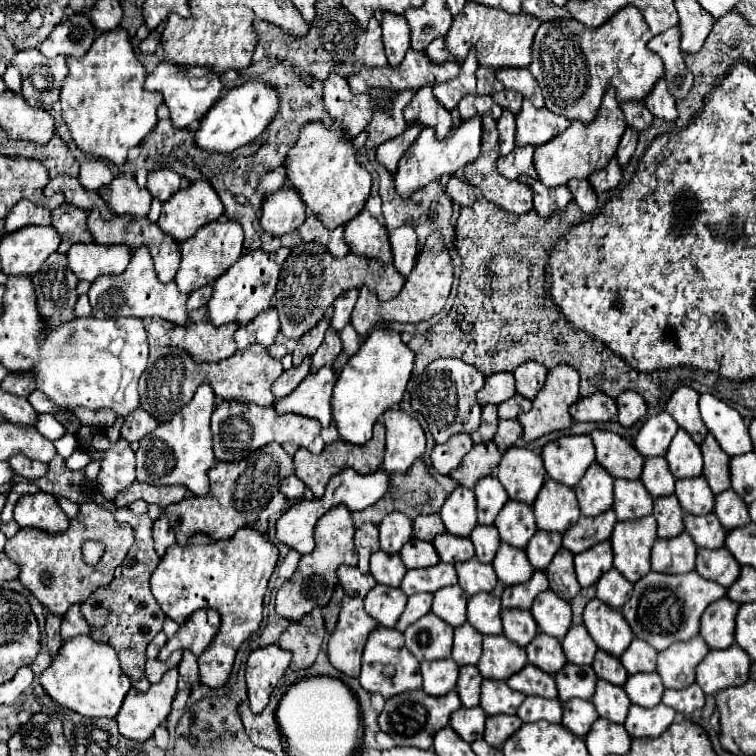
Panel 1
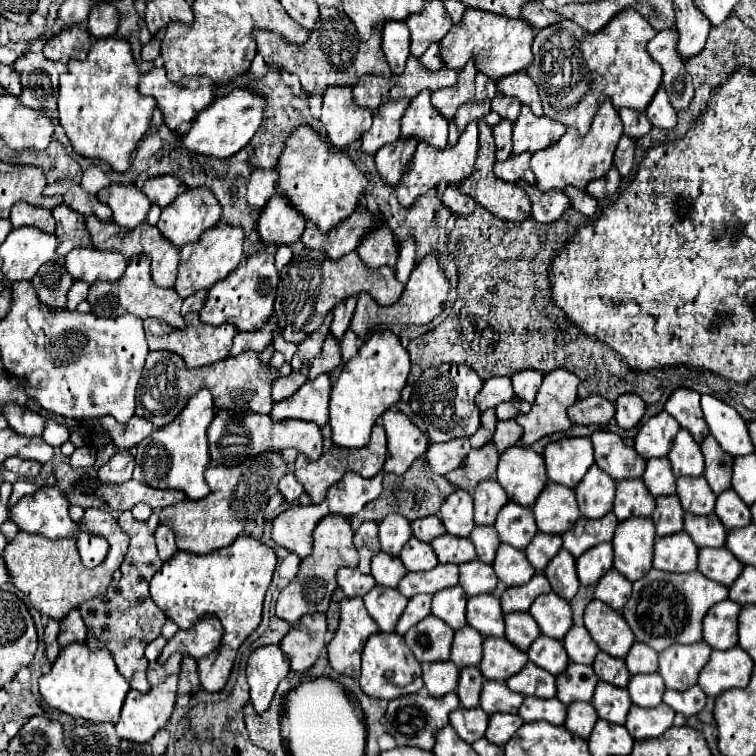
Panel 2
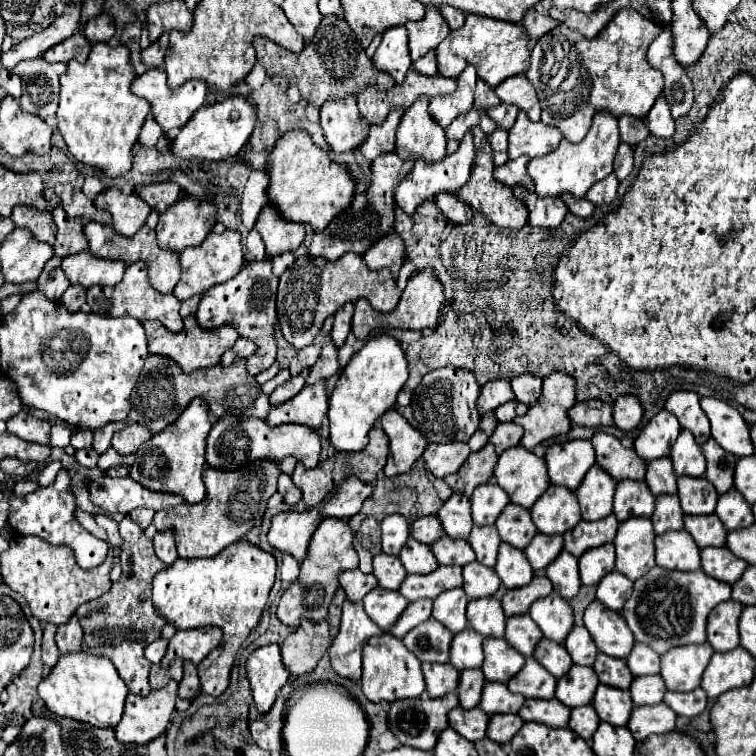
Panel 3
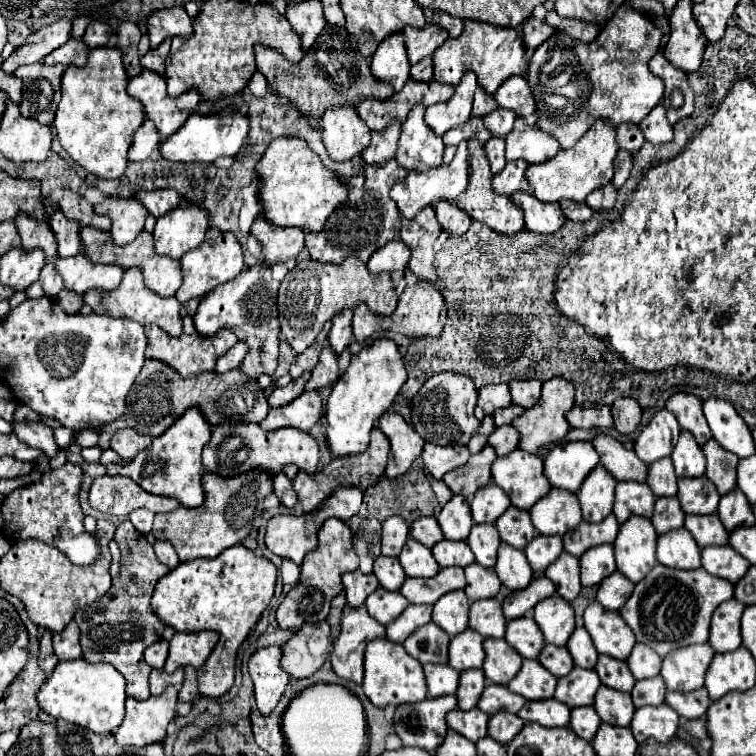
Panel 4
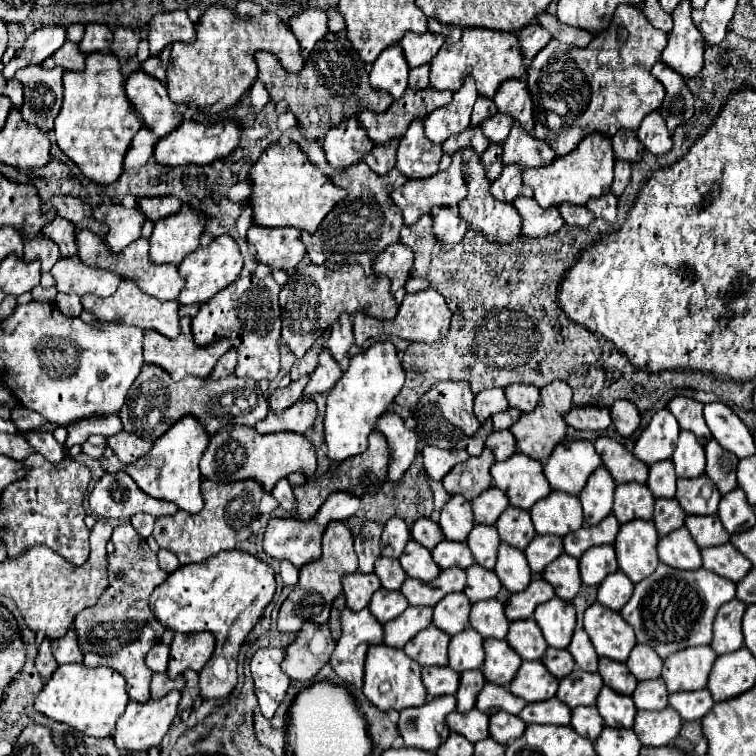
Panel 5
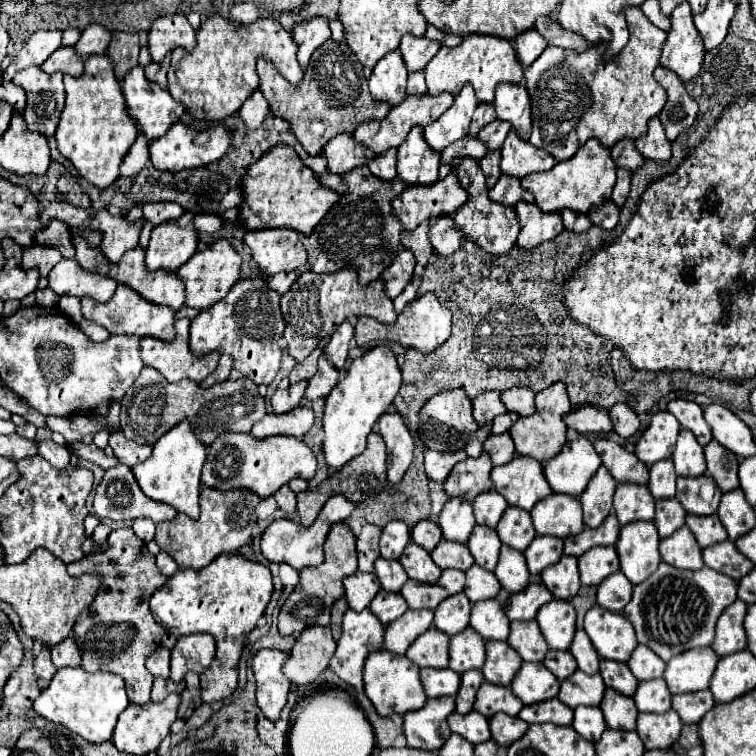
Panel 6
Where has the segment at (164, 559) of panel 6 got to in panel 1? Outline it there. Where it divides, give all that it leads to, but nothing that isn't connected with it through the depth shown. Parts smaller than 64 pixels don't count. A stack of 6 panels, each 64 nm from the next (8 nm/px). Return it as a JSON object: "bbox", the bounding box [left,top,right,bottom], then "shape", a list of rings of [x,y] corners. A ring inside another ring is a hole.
{"bbox":[152,512,176,556],"shape":[[[162,512],[160,518],[154,522],[152,526],[152,538],[154,538],[154,550],[158,556],[164,556],[166,548],[172,546],[176,542],[176,536],[174,536],[174,528],[172,524],[168,522],[166,514]]]}

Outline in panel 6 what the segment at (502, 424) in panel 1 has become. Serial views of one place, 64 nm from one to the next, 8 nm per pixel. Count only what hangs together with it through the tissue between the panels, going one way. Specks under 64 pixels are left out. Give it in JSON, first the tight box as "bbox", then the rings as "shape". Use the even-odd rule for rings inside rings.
{"bbox":[484,432,514,466],"shape":[[[508,432],[504,434],[490,434],[488,440],[484,442],[484,450],[488,450],[488,454],[492,456],[494,466],[500,466],[508,460],[514,458],[514,440]]]}

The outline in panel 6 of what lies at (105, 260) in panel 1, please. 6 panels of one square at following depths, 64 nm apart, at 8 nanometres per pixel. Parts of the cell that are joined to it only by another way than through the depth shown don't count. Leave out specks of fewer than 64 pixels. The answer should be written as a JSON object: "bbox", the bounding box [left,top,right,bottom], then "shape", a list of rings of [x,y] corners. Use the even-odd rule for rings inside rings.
{"bbox":[48,258,118,302],"shape":[[[62,258],[52,268],[48,280],[50,280],[48,286],[58,296],[76,296],[76,298],[90,296],[98,302],[108,302],[114,296],[118,286],[116,280],[96,272],[88,272],[80,268],[76,260],[66,260],[66,258]]]}

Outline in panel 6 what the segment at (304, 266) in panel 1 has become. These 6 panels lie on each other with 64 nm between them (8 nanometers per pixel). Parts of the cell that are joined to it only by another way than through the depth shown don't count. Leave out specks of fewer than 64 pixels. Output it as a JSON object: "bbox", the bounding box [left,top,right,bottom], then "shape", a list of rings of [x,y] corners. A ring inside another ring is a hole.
{"bbox":[280,268,396,362],"shape":[[[344,268],[332,274],[316,274],[312,270],[302,272],[290,290],[282,294],[280,306],[286,322],[284,338],[288,344],[288,354],[298,362],[304,360],[324,338],[330,338],[348,316],[370,316],[384,324],[392,324],[396,320],[392,300],[384,292],[384,280],[378,278],[362,286],[354,268]]]}

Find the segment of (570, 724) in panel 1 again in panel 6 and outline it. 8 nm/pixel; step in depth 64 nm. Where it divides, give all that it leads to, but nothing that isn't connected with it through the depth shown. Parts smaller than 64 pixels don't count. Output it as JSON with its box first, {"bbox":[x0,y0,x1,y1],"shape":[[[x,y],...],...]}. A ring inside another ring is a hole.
{"bbox":[572,708,606,742],"shape":[[[574,708],[572,728],[590,742],[598,742],[602,732],[606,730],[604,716],[600,716],[600,708]]]}

